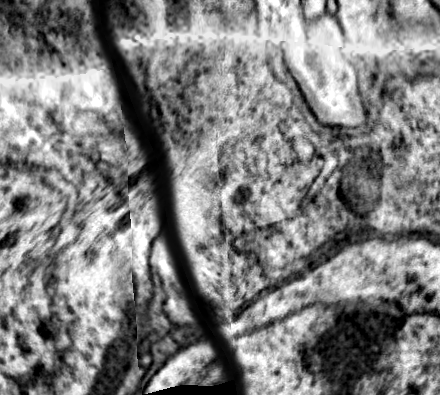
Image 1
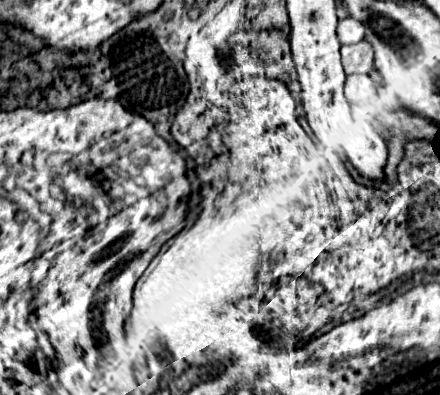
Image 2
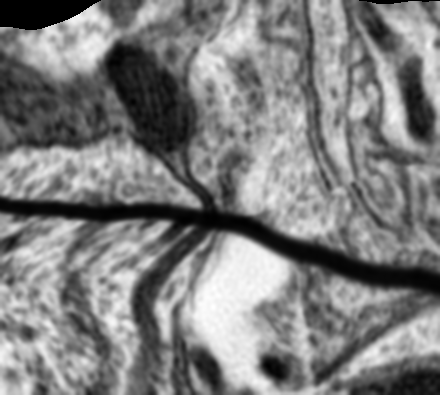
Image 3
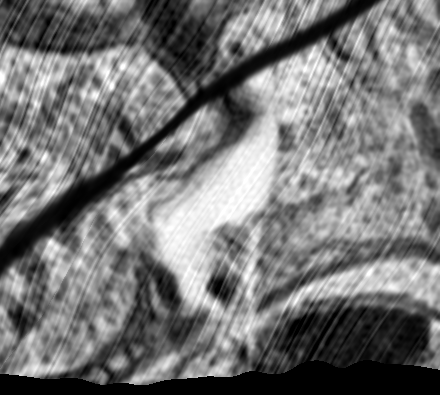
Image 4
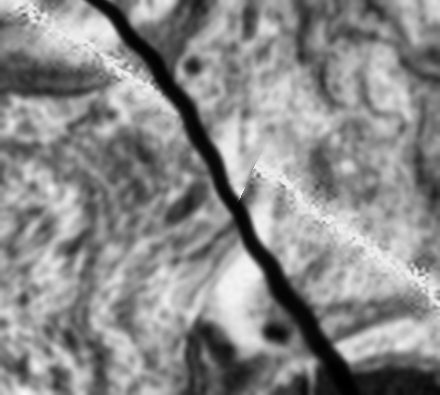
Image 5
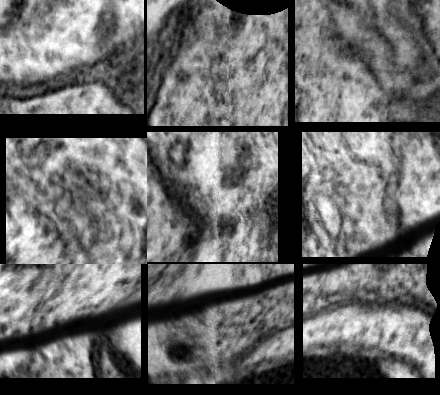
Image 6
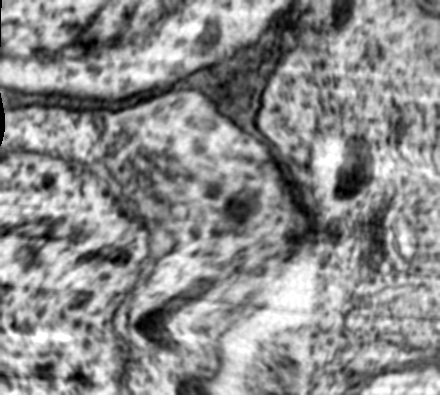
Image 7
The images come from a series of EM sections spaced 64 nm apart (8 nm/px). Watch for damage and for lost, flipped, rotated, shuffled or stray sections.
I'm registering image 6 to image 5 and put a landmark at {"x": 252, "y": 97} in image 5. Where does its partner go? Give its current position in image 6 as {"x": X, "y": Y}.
{"x": 240, "y": 110}

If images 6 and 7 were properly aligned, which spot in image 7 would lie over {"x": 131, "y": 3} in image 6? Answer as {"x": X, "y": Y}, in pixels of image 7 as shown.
{"x": 234, "y": 15}

